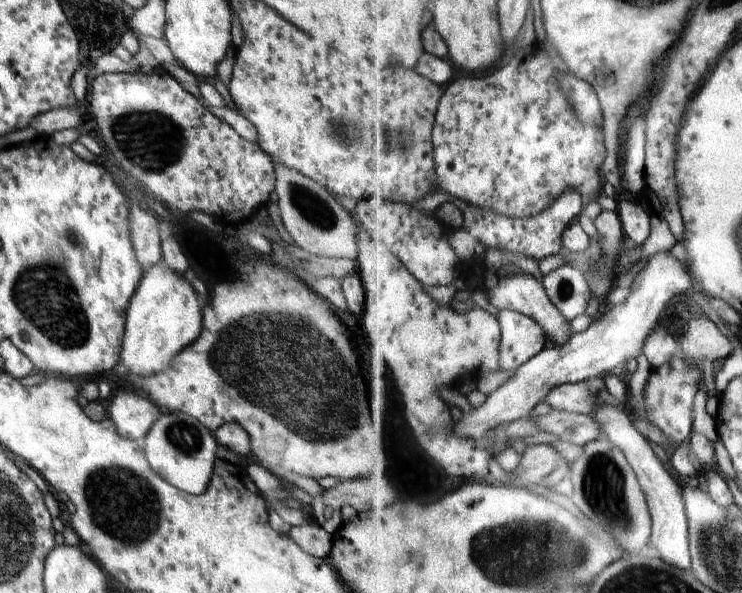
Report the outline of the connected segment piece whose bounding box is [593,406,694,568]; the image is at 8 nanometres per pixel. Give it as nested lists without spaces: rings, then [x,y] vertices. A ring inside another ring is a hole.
[[[600,406],[593,417],[600,422],[604,432],[608,434],[608,439],[624,450],[638,474],[642,488],[645,489],[653,513],[653,547],[658,548],[658,552],[662,552],[666,564],[674,564],[674,568],[694,568],[690,544],[690,520],[682,498],[684,494],[680,492],[682,486],[676,480],[677,473],[666,468],[658,452],[652,448],[652,439],[638,430],[626,409]]]

